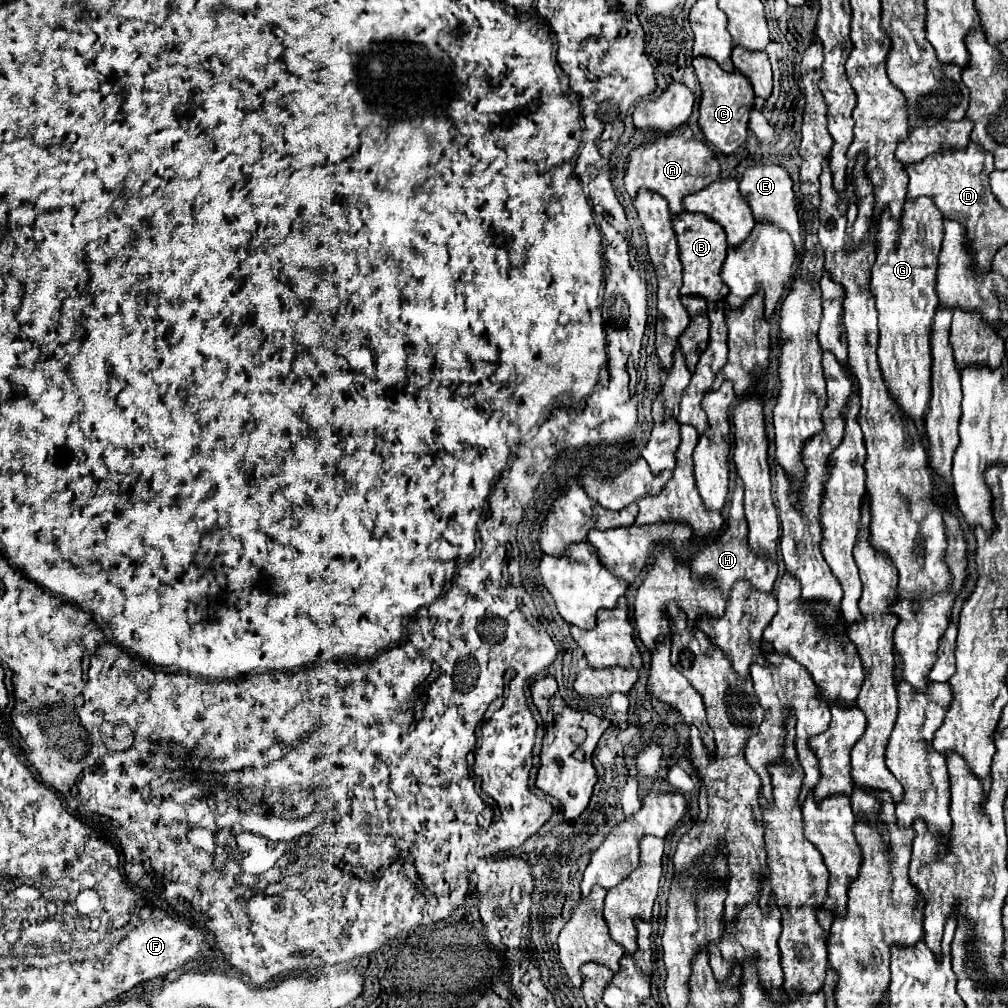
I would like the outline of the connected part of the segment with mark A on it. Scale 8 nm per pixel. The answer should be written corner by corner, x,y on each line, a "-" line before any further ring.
679,134
659,136
653,144
637,148
629,154
629,166
625,172
625,188
631,198
637,196
639,188
645,186
651,192
661,194
669,202
671,214
685,212
683,198
707,188
711,182
719,180
719,162
705,142
689,140
685,142

